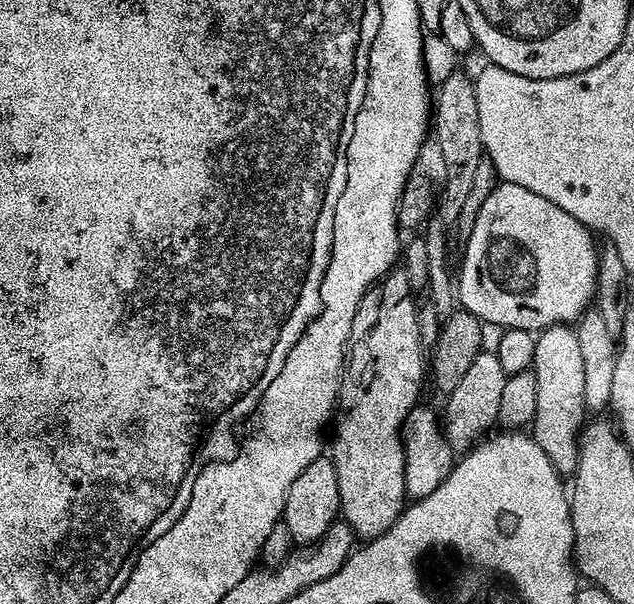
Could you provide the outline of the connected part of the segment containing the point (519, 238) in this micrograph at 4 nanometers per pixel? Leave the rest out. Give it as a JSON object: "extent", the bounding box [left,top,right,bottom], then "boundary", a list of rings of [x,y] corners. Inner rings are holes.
{"extent":[457,182,597,332],"boundary":[[[501,182],[487,196],[487,200],[484,201],[482,208],[479,209],[479,216],[476,217],[475,228],[472,229],[470,238],[463,242],[465,255],[461,258],[461,279],[457,282],[457,294],[461,297],[460,305],[464,309],[470,310],[476,318],[481,319],[482,323],[489,325],[490,322],[493,326],[501,326],[500,328],[511,330],[540,332],[548,326],[576,323],[581,315],[590,309],[591,303],[595,298],[597,259],[595,241],[593,242],[592,237],[594,238],[594,235],[590,233],[587,227],[579,220],[575,220],[575,216],[563,212],[563,208],[559,208],[559,204],[551,204],[551,200],[546,200],[543,196],[539,196],[539,192],[531,192],[527,188],[519,188],[519,184]]]}

